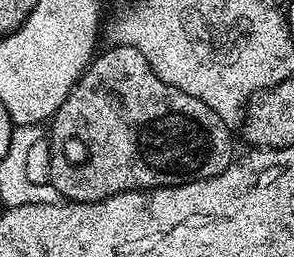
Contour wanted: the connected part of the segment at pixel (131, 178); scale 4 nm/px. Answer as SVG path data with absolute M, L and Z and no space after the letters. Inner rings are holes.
M109 45L106 48L102 55L101 52L94 54L93 58L89 60L89 66L85 68L79 81L73 86L71 93L63 101L63 105L59 105L59 109L51 120L53 140L49 143L49 175L47 175L47 179L53 184L62 200L75 203L94 203L124 191L154 191L156 187L178 187L196 179L206 179L212 175L218 175L234 162L233 139L229 136L230 124L224 123L219 117L219 113L215 113L215 109L203 105L203 101L199 101L199 97L191 97L191 93L183 93L183 89L179 89L175 85L167 85L167 81L163 81L153 72L147 57L143 57L143 53L139 53L139 49L116 45Z

